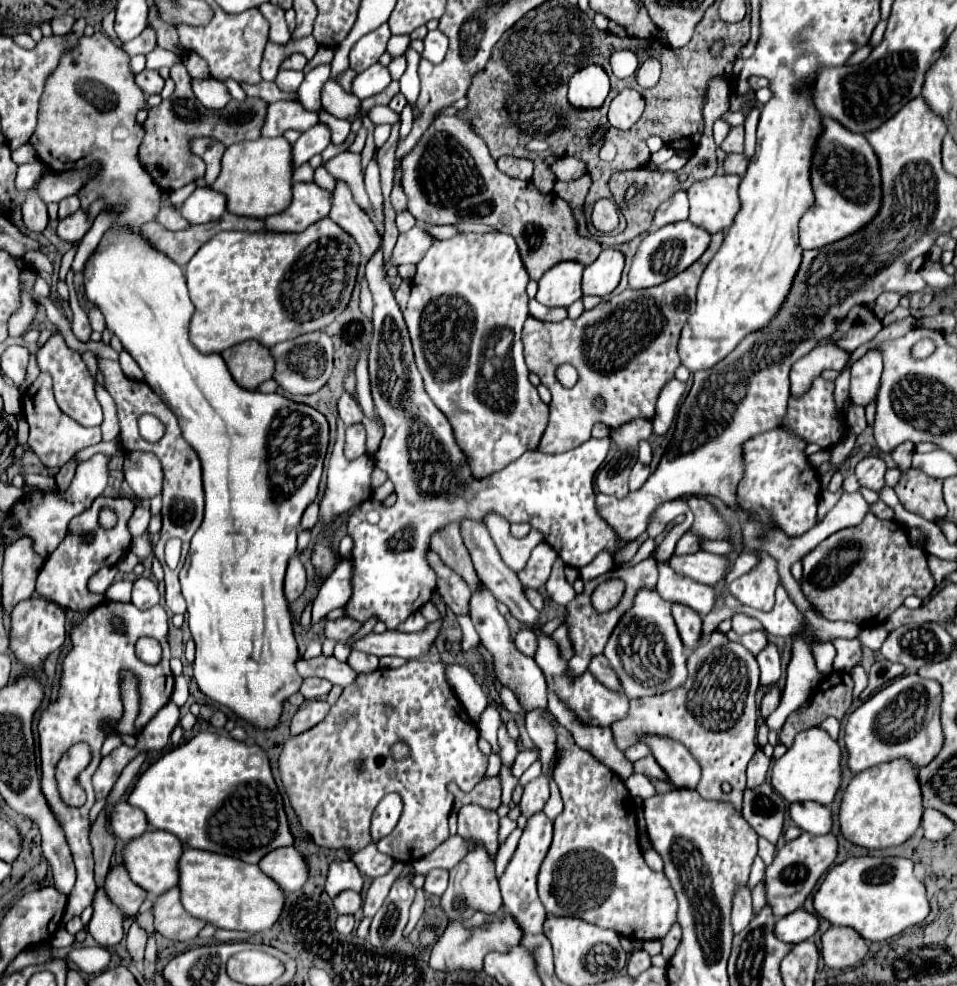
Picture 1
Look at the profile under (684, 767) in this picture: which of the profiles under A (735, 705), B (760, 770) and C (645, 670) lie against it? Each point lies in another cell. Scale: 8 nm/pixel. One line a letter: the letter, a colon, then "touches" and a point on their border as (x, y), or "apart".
A: touches (679, 742)
B: apart
C: apart

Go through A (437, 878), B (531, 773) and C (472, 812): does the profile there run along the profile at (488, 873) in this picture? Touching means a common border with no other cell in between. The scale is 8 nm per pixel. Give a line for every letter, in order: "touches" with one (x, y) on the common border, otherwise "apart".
A: touches (447, 885)
B: apart
C: touches (485, 848)

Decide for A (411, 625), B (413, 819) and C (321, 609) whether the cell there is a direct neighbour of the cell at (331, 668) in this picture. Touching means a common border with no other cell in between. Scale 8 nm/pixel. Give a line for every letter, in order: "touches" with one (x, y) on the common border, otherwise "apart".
A: apart
B: touches (352, 682)
C: apart

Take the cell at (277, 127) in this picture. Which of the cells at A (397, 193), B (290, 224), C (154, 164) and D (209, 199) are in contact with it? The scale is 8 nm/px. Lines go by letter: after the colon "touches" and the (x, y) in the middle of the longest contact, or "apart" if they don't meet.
A: apart
B: apart
C: touches (264, 120)
D: apart

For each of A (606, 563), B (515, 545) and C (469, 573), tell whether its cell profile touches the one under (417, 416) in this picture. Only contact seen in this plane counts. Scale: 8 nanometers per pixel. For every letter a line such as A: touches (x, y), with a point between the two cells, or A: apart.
A: touches (597, 555)
B: touches (496, 515)
C: touches (438, 531)

